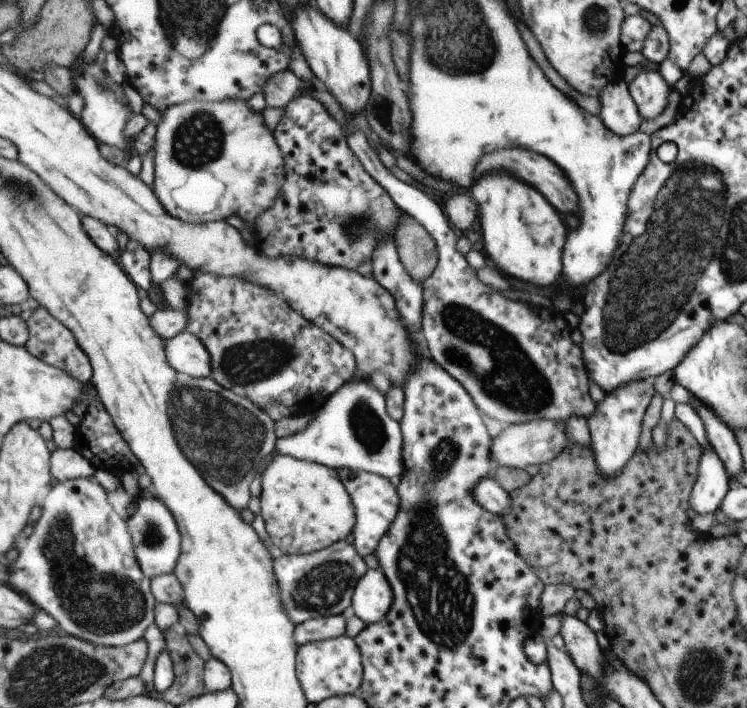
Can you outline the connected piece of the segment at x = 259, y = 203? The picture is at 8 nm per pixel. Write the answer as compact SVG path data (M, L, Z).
M239 99L221 102L189 100L167 108L159 122L155 164L153 188L171 216L187 223L201 224L238 215L254 237L259 216L274 207L275 198L285 184L287 166L286 154L275 138L274 131L265 125L262 111L254 112L247 100Z

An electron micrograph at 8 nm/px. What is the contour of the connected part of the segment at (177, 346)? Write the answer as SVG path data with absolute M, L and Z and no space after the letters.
M187 329L166 341L166 351L167 360L177 372L195 378L209 378L213 374L206 344Z

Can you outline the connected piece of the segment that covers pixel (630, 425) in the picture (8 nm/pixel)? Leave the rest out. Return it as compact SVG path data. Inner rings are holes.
M633 382L615 388L613 392L605 392L603 399L595 403L595 412L587 419L587 428L590 432L590 448L594 462L599 468L599 474L611 478L630 462L637 448L639 428L643 412L653 396L653 388L647 382Z

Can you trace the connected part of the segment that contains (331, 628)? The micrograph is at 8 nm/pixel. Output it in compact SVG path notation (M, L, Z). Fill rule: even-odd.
M341 614L306 620L294 627L294 639L298 646L303 646L308 642L319 642L345 635L346 619L347 615Z

